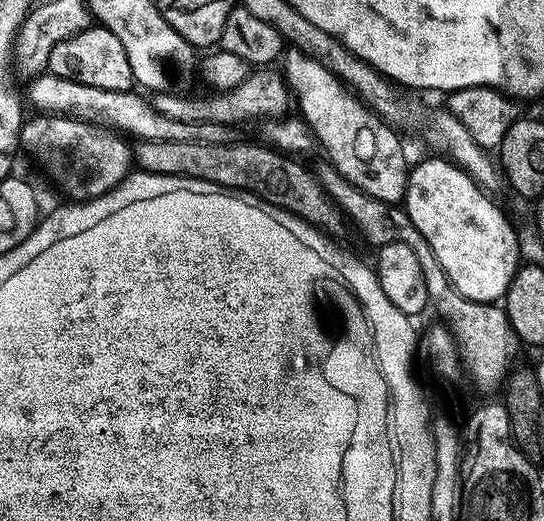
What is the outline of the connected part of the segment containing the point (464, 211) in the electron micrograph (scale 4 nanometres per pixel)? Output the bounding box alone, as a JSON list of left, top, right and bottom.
[404,155,520,303]

